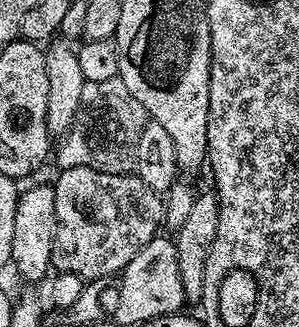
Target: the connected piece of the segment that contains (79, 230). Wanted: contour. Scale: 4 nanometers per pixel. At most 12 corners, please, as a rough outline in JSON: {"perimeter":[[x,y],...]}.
{"perimeter":[[58,171],[52,267],[118,275],[160,233],[134,173]]}

